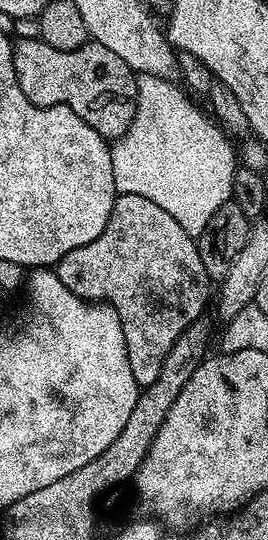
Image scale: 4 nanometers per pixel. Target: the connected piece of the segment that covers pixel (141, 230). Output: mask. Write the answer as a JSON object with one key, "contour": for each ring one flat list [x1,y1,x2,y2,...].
{"contour":[[119,194,114,200,112,216,108,216,108,224,104,224,104,232,100,232,92,244,72,248,68,256,58,261,56,273,68,292,76,292,76,296,87,300,97,300,116,311,128,348,128,364,132,364,132,376,136,376,142,388,156,384,164,360,168,360,168,354,172,352,172,344,176,344,182,333,203,317,206,301,210,298,210,302,212,298,212,280,204,268,204,260,200,260,195,235,184,232,160,204,152,204,152,200,135,194]]}

